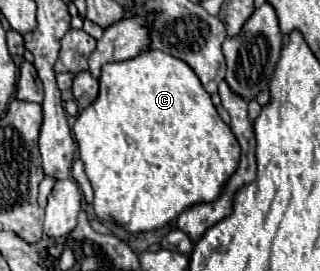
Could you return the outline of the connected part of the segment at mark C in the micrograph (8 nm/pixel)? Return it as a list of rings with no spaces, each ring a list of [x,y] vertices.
[[[157,49],[143,51],[137,57],[127,59],[127,61],[117,61],[117,63],[103,65],[101,77],[99,77],[99,95],[87,109],[83,109],[77,115],[77,121],[73,125],[73,135],[75,135],[77,147],[79,147],[79,159],[83,161],[85,173],[87,173],[91,185],[93,185],[93,191],[95,191],[93,207],[95,207],[97,217],[99,219],[113,219],[115,223],[119,223],[121,227],[125,227],[125,229],[129,229],[133,233],[137,233],[137,231],[153,231],[153,229],[165,227],[169,221],[177,219],[177,215],[183,213],[187,207],[191,207],[195,203],[215,201],[219,197],[219,193],[221,193],[223,183],[237,169],[239,155],[241,155],[241,149],[239,149],[239,143],[237,143],[235,135],[231,133],[229,125],[225,125],[223,119],[219,117],[215,105],[211,103],[209,93],[203,89],[203,85],[201,85],[199,77],[195,75],[195,71],[185,61],[181,61],[181,59],[177,59],[177,57],[169,55],[169,53],[157,51]]]

